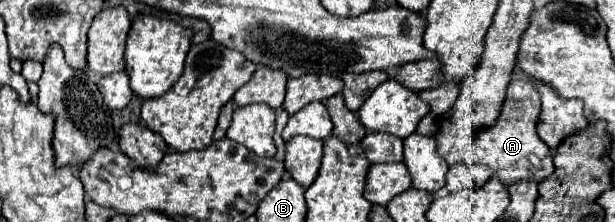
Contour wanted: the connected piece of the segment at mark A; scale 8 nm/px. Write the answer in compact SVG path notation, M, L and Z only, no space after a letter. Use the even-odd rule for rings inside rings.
M527 77L513 79L509 83L507 97L503 101L503 109L501 109L501 117L499 117L499 119L507 119L507 123L505 125L497 123L489 131L481 131L477 135L475 145L471 147L471 151L467 151L465 163L457 163L457 165L449 167L447 185L445 185L447 191L469 189L469 187L473 187L473 181L475 181L475 187L483 187L495 175L501 179L503 185L511 185L511 183L517 183L523 179L539 183L545 177L549 177L553 171L551 149L537 135L539 115L541 115L541 97L539 97L537 89L533 87L531 79L527 79ZM465 165L469 167L471 175Z

